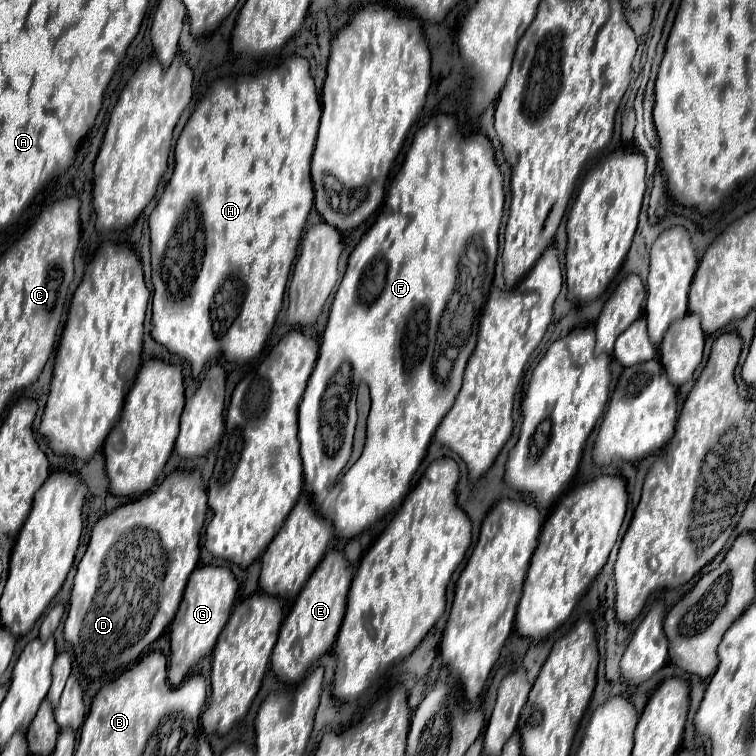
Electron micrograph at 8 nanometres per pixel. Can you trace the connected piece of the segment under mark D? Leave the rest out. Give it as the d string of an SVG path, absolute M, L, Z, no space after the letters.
M174 471L156 491L126 503L104 515L92 529L88 549L78 563L74 587L70 593L70 611L64 623L64 639L74 645L76 661L88 677L100 677L116 669L132 667L144 649L152 645L172 623L190 573L200 555L200 531L208 511L208 493L200 473Z

